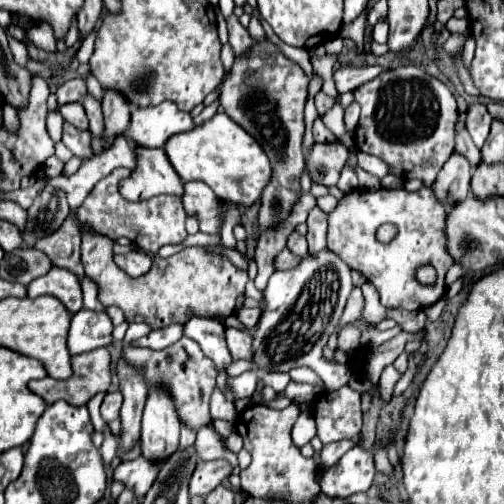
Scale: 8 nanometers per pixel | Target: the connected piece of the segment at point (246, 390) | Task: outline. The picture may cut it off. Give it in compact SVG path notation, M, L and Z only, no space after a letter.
M257 368L247 372L247 374L241 374L237 378L233 376L227 376L227 382L233 386L233 392L239 396L239 398L251 398L255 388L257 388Z

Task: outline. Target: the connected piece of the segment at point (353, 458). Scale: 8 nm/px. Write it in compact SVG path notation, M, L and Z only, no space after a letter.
M353 446L337 464L327 468L321 476L321 490L329 496L349 496L355 492L367 492L375 476L373 448L365 450Z

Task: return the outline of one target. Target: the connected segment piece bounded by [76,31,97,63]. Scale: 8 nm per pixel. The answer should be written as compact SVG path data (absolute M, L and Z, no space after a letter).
M91 32L88 37L83 41L79 51L76 54L76 59L80 63L87 63L94 51L96 32Z

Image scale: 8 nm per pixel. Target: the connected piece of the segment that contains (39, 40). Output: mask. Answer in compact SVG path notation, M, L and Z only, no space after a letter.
M41 22L41 24L35 24L33 28L29 28L27 38L33 40L33 44L41 46L43 50L55 50L55 34L53 34L51 24L47 24L47 22Z

